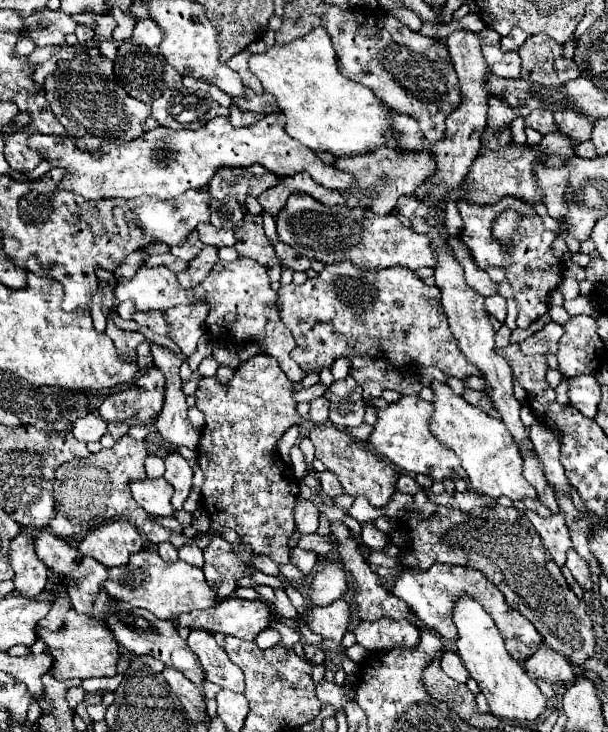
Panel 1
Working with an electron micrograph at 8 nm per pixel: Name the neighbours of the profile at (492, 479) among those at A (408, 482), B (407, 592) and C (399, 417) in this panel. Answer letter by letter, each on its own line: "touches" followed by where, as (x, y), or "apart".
A: apart
B: apart
C: touches (445, 445)

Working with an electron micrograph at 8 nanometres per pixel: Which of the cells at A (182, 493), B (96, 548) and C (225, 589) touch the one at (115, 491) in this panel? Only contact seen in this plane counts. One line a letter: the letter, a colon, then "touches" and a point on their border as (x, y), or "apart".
A: apart
B: touches (120, 517)
C: apart

